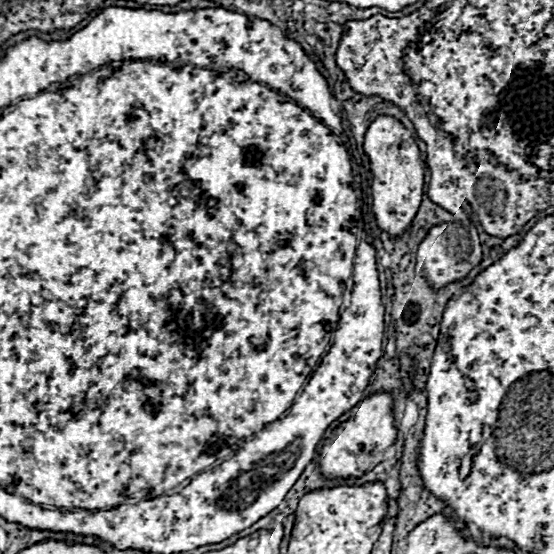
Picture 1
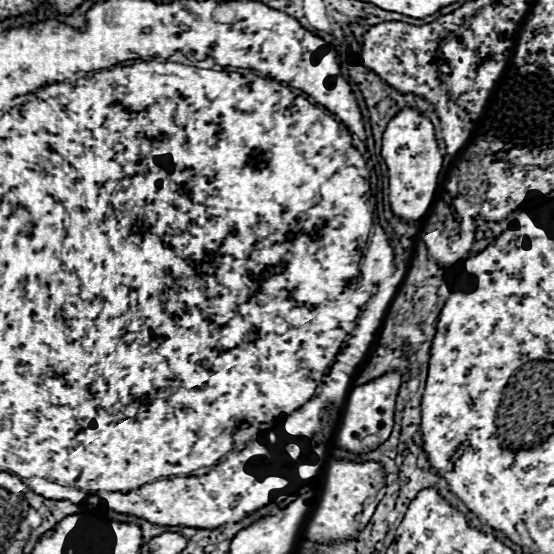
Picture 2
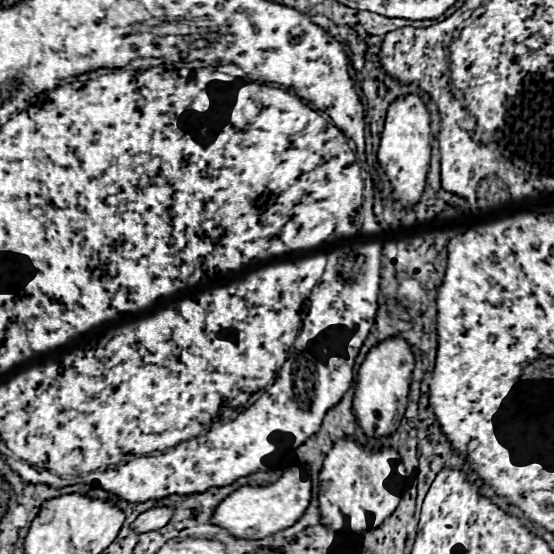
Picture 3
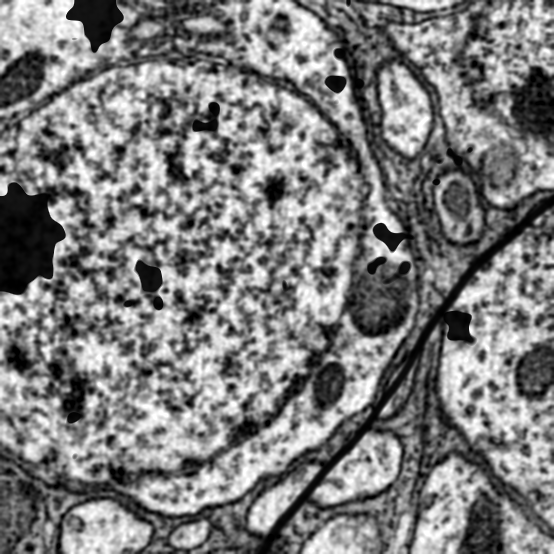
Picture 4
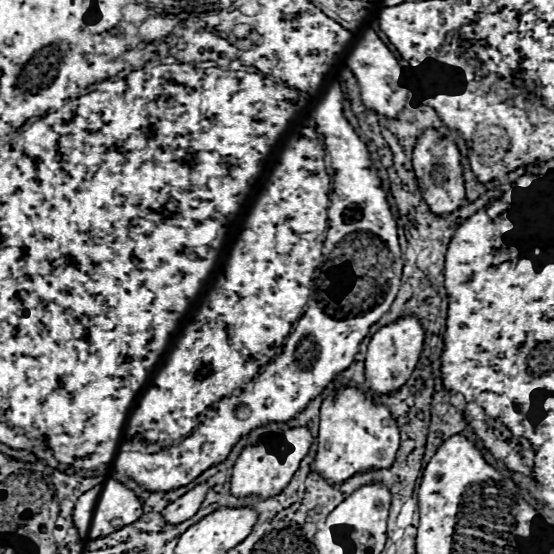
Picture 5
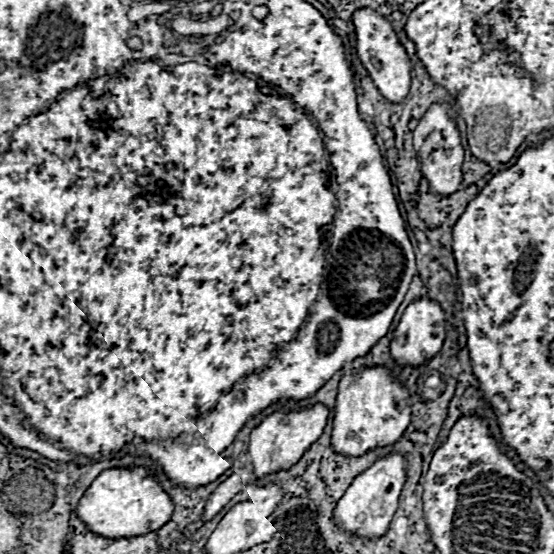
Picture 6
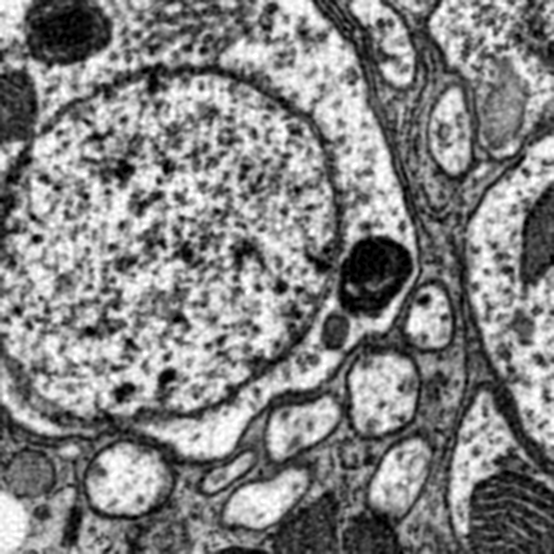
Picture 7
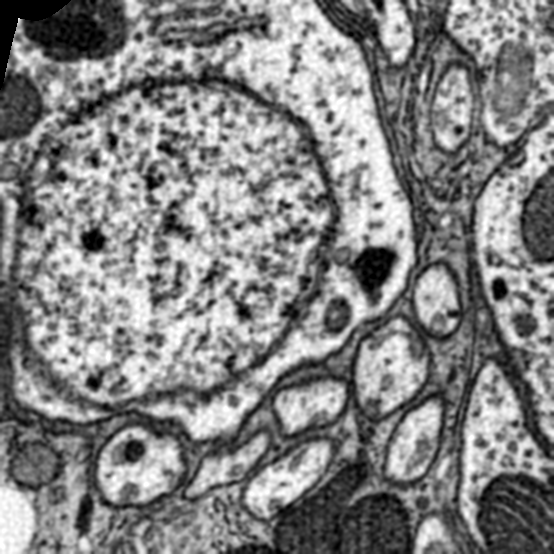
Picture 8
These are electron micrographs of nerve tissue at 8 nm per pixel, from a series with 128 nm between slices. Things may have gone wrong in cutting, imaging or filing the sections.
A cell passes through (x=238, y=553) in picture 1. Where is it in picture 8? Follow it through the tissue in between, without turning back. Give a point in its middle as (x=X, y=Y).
(x=319, y=401)

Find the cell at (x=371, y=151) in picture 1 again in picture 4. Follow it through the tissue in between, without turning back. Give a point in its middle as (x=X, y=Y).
(x=407, y=121)

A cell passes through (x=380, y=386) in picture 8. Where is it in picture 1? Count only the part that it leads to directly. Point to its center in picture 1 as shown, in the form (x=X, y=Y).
(x=335, y=527)

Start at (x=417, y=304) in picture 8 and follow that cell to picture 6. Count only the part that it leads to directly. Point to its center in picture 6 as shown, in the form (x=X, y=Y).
(x=421, y=334)

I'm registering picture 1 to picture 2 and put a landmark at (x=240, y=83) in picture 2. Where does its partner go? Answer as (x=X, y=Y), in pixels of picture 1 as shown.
(x=233, y=82)

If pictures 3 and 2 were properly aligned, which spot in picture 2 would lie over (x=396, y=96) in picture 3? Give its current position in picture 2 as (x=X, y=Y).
(x=397, y=90)

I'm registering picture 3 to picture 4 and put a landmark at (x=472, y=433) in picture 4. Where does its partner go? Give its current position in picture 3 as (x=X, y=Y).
(x=477, y=425)

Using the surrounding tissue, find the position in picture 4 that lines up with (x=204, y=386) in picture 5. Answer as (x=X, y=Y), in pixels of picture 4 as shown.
(x=233, y=404)

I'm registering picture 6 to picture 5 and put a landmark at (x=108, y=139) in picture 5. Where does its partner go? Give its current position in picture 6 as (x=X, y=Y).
(x=95, y=131)

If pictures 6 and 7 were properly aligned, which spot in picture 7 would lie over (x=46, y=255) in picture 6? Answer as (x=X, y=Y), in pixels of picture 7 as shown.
(x=46, y=257)

